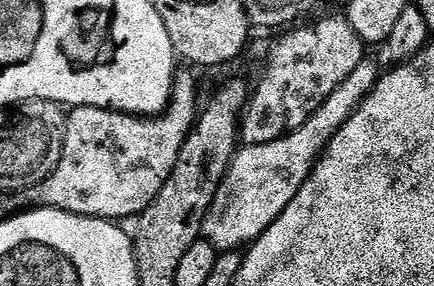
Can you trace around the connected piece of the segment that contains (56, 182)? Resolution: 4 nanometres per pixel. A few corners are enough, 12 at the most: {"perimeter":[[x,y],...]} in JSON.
{"perimeter":[[180,72],[162,113],[88,105],[29,197],[82,217],[138,218],[197,116]]}

